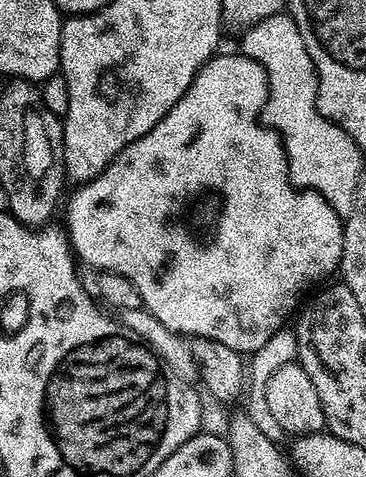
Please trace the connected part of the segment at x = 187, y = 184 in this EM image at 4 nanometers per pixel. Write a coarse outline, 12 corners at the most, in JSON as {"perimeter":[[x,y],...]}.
{"perimeter":[[213,55],[67,196],[72,254],[254,353],[339,272],[266,69]]}

